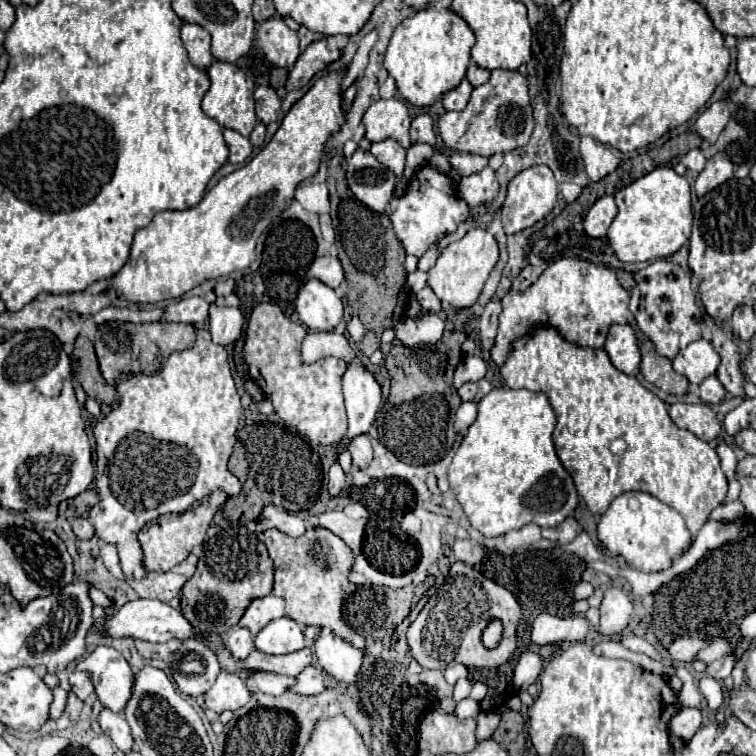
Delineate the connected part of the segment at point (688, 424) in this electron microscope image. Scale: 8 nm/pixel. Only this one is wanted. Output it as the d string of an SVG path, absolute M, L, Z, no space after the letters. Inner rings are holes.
M703 402L699 404L671 404L669 416L679 428L685 428L699 436L705 442L713 442L721 434L721 422L717 420L717 414Z

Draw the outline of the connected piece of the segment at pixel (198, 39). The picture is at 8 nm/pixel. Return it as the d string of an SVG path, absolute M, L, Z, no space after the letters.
M183 22L181 40L185 44L185 50L189 52L189 60L193 62L193 66L197 66L199 70L207 70L207 66L211 66L211 62L213 62L211 34L197 24Z

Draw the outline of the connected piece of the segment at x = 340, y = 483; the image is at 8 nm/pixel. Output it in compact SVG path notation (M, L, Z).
M333 464L331 470L329 470L329 496L331 498L339 496L339 492L341 492L343 486L345 486L345 474L343 474L343 470L341 470L339 464Z

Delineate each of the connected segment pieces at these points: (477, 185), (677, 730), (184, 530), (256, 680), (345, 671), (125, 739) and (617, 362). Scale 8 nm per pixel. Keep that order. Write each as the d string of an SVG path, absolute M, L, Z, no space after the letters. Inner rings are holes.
M485 166L481 172L469 174L461 178L461 198L469 206L479 206L479 204L489 204L499 190L495 170Z
M683 708L671 720L671 734L679 736L681 740L691 740L693 734L701 726L701 712L699 708Z
M223 490L213 492L209 498L203 498L199 504L189 508L187 512L175 516L161 516L159 520L147 522L139 532L139 544L143 548L143 566L147 572L169 572L173 566L183 562L189 556L189 550L205 542L205 532L209 530L215 512L227 500Z
M257 672L257 674L249 676L245 682L251 692L265 692L271 696L281 696L283 692L289 690L289 686L291 686L291 682L295 682L295 678L269 674L269 672Z
M335 632L321 634L315 642L315 656L321 668L339 682L355 682L355 676L363 662L363 652L339 638Z
M103 708L99 712L99 724L101 724L101 730L115 742L115 746L121 752L133 750L131 730L129 730L129 724L121 712L113 712L113 710Z
M625 324L611 326L605 340L605 352L609 354L613 366L623 374L633 374L639 368L641 354L639 354L637 338L631 326L625 326Z

